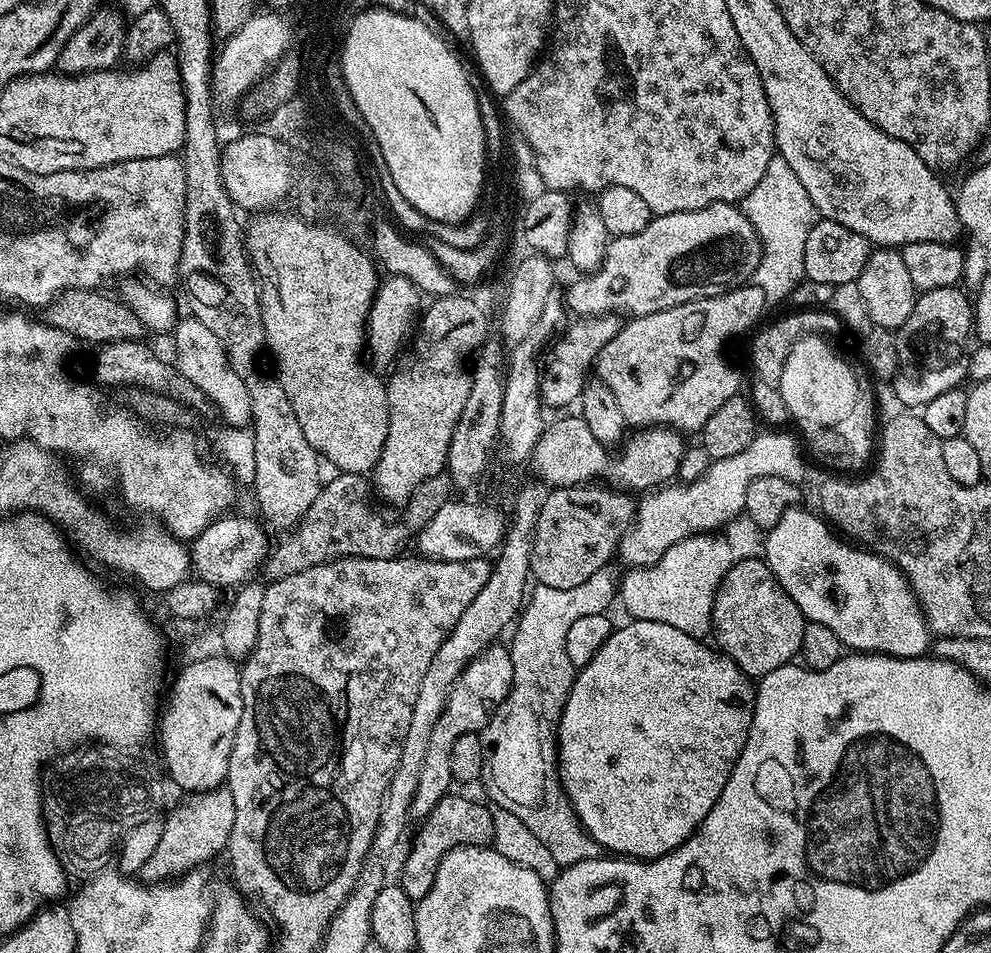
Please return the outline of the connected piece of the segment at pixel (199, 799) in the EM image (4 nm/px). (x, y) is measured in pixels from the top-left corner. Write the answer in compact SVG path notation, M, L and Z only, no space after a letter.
M226 786L206 790L205 792L189 792L184 801L169 814L163 817L158 844L138 869L138 876L144 882L168 882L179 878L185 872L199 869L200 864L212 860L228 847L230 830L234 830L234 798Z

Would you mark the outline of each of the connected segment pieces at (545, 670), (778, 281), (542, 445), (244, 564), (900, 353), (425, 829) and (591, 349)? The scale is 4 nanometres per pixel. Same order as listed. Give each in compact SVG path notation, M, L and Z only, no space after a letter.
M603 568L598 574L590 574L582 586L574 586L566 590L551 588L545 584L536 584L531 589L522 611L515 621L516 633L512 636L510 651L514 662L514 678L508 697L498 706L498 710L490 718L490 722L479 733L484 747L484 765L480 780L484 784L487 799L502 810L508 810L515 815L534 834L535 837L550 850L554 860L560 866L577 864L583 860L594 860L601 855L600 845L590 838L590 834L580 824L576 811L560 785L560 770L558 767L558 725L560 715L566 706L566 698L570 694L573 682L576 681L577 669L573 668L566 654L566 634L570 626L582 614L598 614L608 612L612 598L618 592L618 576L612 570Z
M773 158L766 166L766 174L742 201L744 217L754 226L760 239L760 261L756 267L754 283L762 290L765 301L785 300L791 297L797 284L805 279L806 238L815 226L818 213L806 186L798 182L798 174L790 170L785 160Z
M573 414L564 416L561 420L556 420L545 427L540 440L534 446L530 457L530 465L536 471L536 476L540 480L545 480L552 488L569 488L574 484L591 484L599 481L599 476L605 476L607 483L617 490L627 490L632 494L644 494L649 490L655 490L669 482L677 479L680 470L680 460L684 456L686 449L685 437L677 432L675 428L667 426L657 426L654 428L642 428L632 433L619 445L620 457L612 460L609 449L594 434L590 434L590 426L586 426L583 416Z
M226 514L219 520L214 520L210 526L198 534L190 544L192 557L191 571L195 579L204 580L218 590L235 589L237 586L251 581L257 575L270 552L268 546L269 533L259 519L251 520L248 516L232 516Z
M959 287L939 288L929 292L921 292L914 302L914 310L910 310L910 318L895 333L897 368L894 379L891 381L892 388L896 391L896 396L905 404L905 409L920 410L925 404L934 402L938 394L946 394L946 390L961 387L970 372L970 356L964 353L964 343L968 336L974 332L974 304L967 291Z
M449 794L444 796L430 810L425 820L419 821L416 837L412 840L412 849L400 868L398 883L403 892L414 902L426 898L430 894L430 886L434 886L434 874L438 874L438 866L450 850L462 846L478 846L483 848L492 844L494 838L494 818L492 808L487 803L479 804L468 796L455 796Z
M616 314L585 316L573 319L555 337L543 357L540 370L540 399L545 409L564 408L567 404L575 405L579 401L580 392L593 371L597 354L602 346L606 346L606 342L610 342L610 338L614 338L614 334L618 334L621 323L621 317Z

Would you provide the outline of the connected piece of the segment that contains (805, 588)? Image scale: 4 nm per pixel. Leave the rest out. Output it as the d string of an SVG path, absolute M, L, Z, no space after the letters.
M804 506L786 510L779 522L767 529L762 549L763 559L767 560L774 578L778 578L786 594L794 598L805 621L828 626L834 630L843 647L853 653L878 652L882 656L902 658L925 655L933 643L934 636L929 629L928 619L924 616L924 610L920 607L920 602L903 571L897 565L895 568L890 561L875 556L872 550L865 550L841 538L815 511L813 512L807 512Z

